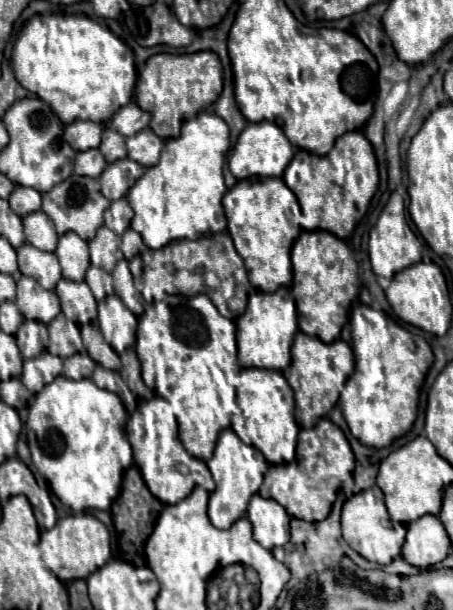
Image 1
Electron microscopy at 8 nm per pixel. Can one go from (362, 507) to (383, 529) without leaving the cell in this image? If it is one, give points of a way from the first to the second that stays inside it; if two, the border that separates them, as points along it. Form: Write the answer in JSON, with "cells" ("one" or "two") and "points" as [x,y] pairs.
{"cells":"one","points":[[381,530]]}

